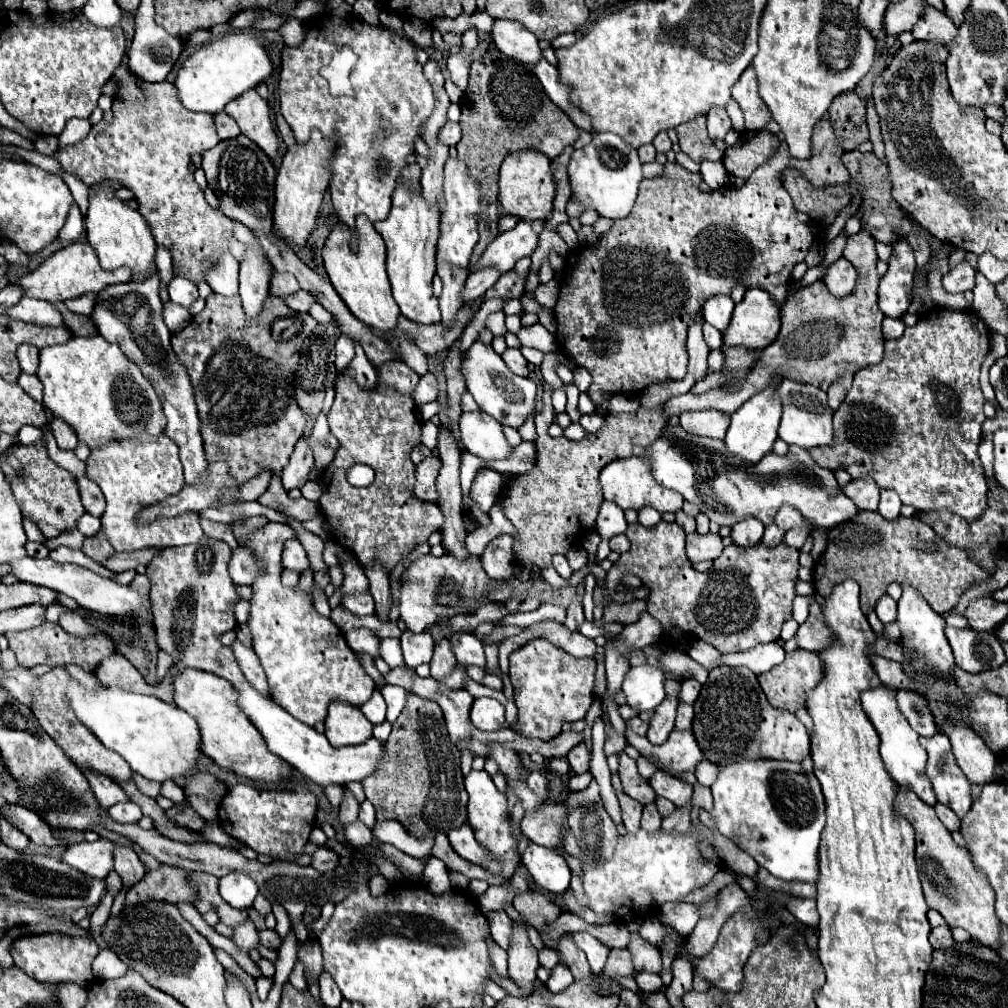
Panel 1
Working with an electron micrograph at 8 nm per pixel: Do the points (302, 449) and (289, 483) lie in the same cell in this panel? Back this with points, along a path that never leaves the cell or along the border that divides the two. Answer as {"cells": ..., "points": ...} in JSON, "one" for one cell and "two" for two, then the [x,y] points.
{"cells":"one","points":[[294,466]]}

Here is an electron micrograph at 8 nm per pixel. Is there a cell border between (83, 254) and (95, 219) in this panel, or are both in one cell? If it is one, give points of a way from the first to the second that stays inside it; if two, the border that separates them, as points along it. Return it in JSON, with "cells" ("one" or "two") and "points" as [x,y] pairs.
{"cells":"two","points":[[85,238],[87,244],[94,247],[99,257],[100,265],[104,269],[114,270],[127,267],[131,269],[135,278]]}

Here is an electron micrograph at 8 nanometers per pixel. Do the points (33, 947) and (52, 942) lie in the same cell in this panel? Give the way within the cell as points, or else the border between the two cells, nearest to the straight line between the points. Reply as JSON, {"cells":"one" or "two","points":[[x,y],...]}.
{"cells":"one","points":[[42,941]]}

